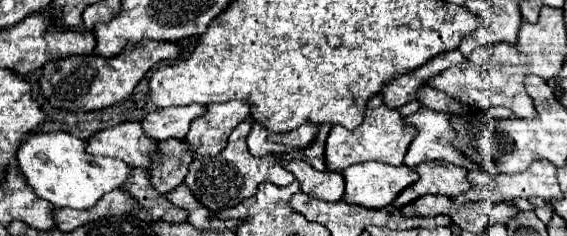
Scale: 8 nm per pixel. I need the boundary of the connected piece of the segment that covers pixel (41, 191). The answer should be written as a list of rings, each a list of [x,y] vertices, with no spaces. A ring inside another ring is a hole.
[[[68,132],[30,134],[16,152],[16,164],[36,196],[58,208],[68,206],[78,210],[92,208],[106,192],[120,188],[130,174],[126,162],[118,158],[90,156],[86,152],[86,142]]]

